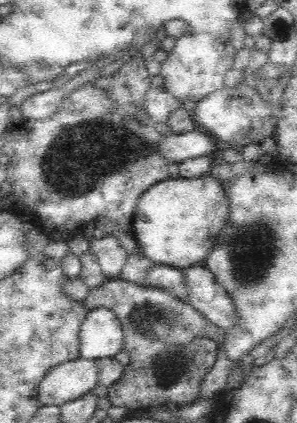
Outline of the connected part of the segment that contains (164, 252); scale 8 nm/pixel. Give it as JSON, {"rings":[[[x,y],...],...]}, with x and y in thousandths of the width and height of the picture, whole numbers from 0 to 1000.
{"rings":[[[724,411],[673,421],[569,421],[502,442],[461,475],[441,553],[465,591],[515,624],[620,638],[677,622],[717,586],[717,572],[768,515],[771,480],[744,428]]]}

